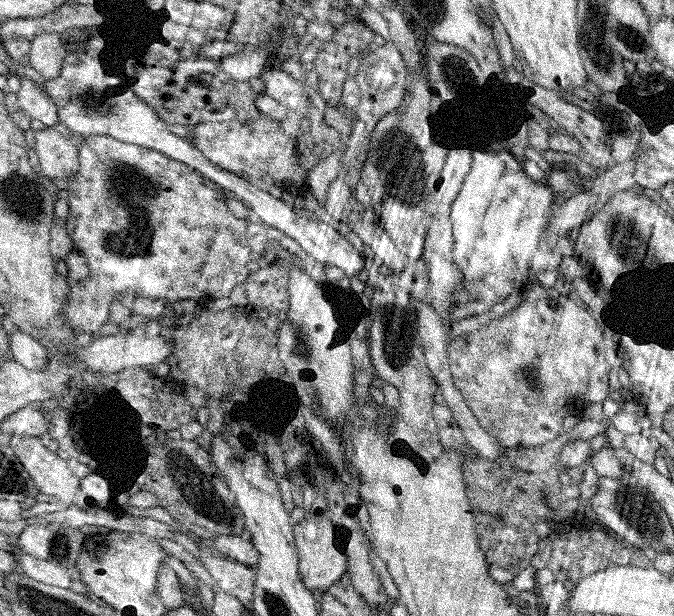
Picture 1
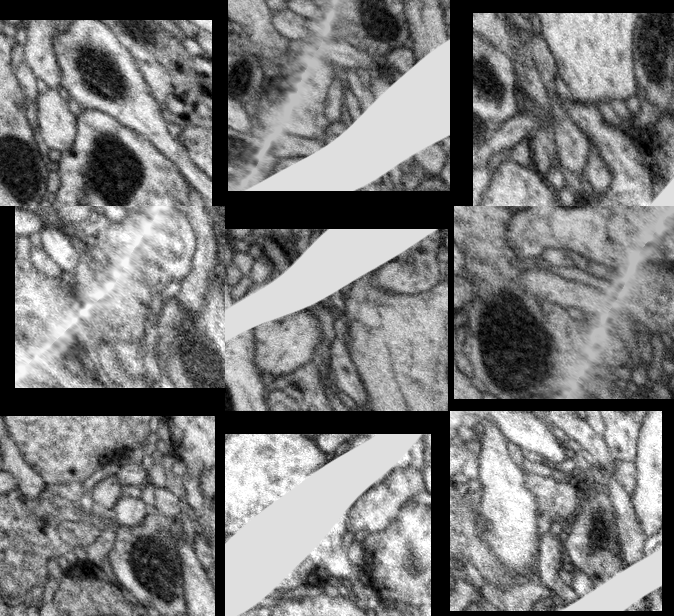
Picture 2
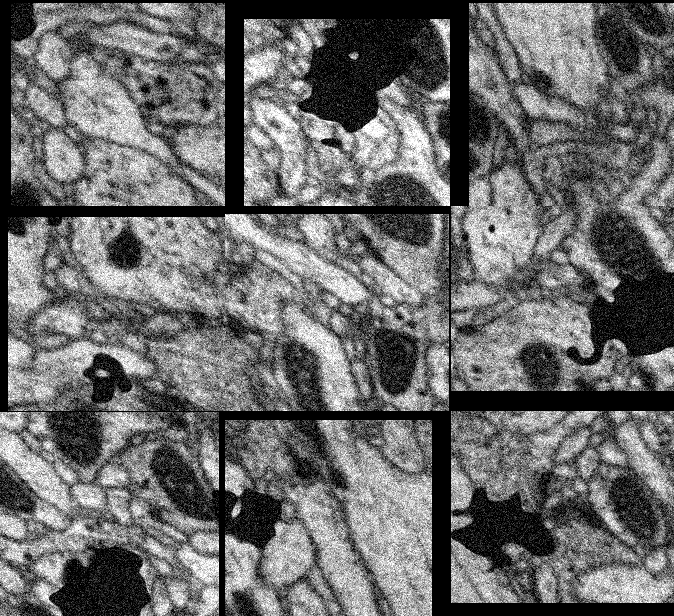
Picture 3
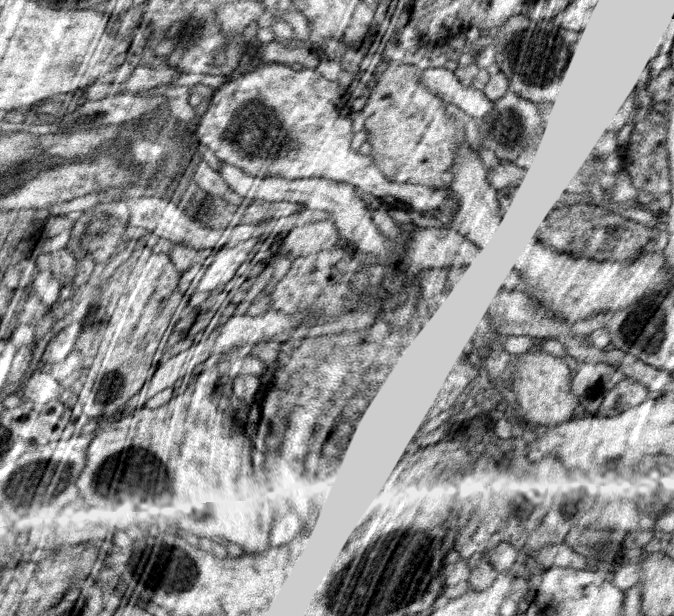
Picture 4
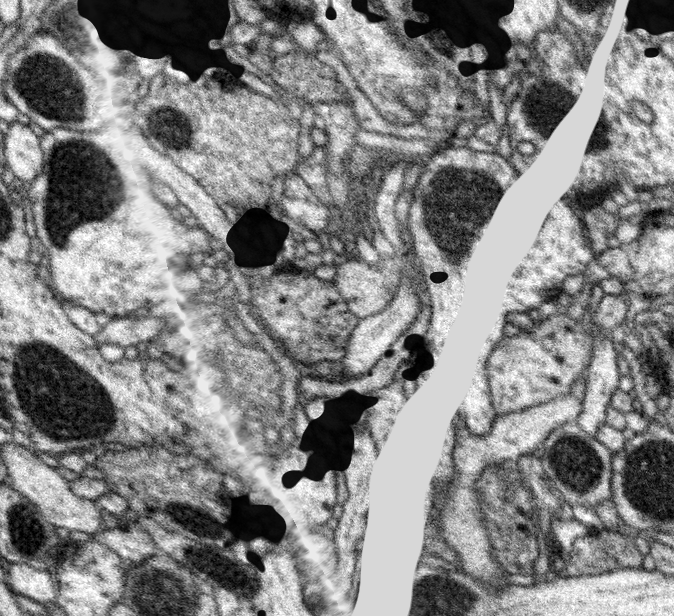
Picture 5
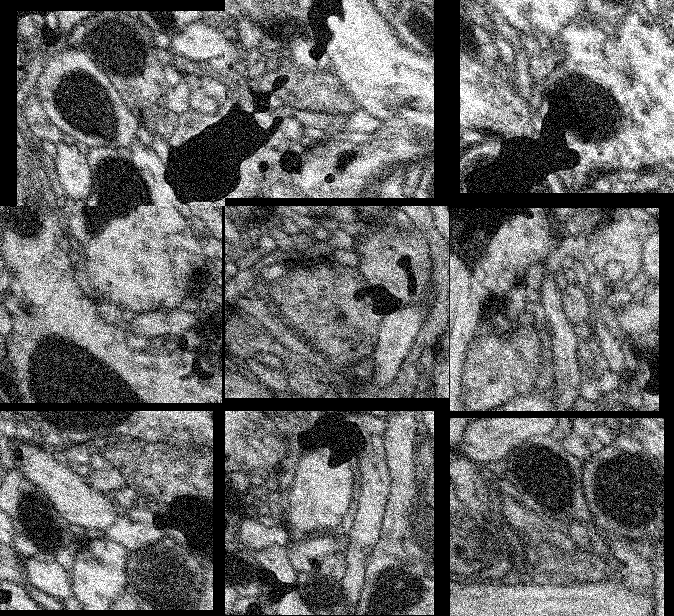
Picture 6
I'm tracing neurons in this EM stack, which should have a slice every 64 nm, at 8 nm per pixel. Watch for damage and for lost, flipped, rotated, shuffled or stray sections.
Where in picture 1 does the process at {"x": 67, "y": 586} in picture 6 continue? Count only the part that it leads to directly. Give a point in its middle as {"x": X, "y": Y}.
{"x": 43, "y": 571}

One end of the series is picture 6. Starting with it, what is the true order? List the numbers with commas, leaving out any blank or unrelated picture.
6, 5, 4, 2, 1, 3

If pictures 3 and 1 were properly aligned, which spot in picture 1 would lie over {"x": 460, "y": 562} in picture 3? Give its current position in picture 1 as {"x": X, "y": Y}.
{"x": 457, "y": 585}

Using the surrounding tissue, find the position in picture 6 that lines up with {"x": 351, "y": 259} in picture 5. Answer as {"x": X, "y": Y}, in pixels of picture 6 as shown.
{"x": 375, "y": 241}

